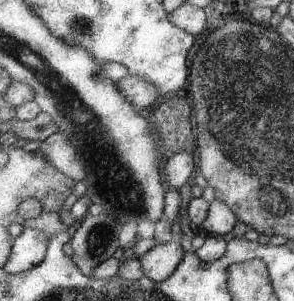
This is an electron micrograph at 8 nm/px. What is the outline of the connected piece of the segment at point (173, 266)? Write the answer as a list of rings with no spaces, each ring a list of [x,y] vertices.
[[[178,241],[156,245],[140,258],[146,277],[162,282],[182,264],[186,252]]]

